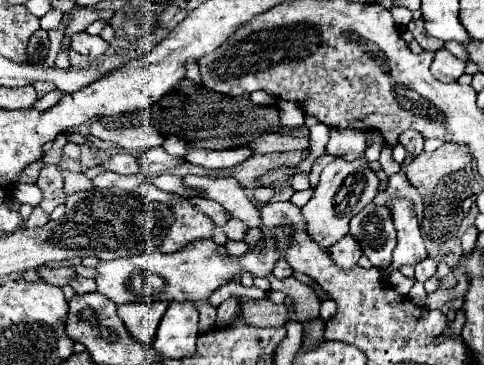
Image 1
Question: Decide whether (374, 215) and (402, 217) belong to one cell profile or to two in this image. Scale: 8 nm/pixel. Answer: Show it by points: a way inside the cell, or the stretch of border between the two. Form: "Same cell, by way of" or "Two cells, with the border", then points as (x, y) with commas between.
Two cells, with the border (385, 205), (390, 212), (392, 223), (397, 231), (398, 240), (397, 247), (393, 252), (393, 263), (388, 271)

